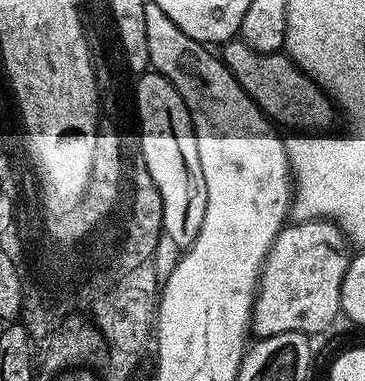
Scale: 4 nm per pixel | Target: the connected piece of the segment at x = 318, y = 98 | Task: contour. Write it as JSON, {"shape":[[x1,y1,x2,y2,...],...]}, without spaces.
{"shape":[[232,39,222,46,221,60,237,83,251,96,272,122,292,125,295,131,327,131,337,114,330,96,313,78,308,77,286,52,258,53,241,39]]}

